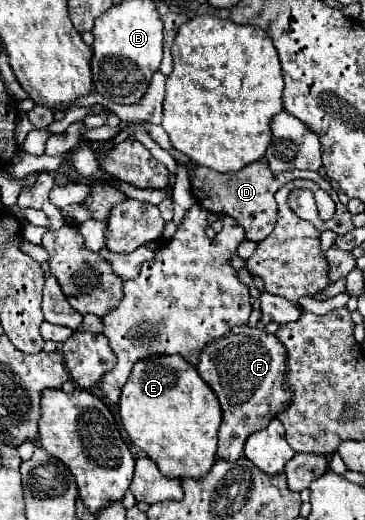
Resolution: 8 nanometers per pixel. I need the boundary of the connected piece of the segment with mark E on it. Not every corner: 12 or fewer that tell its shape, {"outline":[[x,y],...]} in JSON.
{"outline":[[139,360],[121,422],[167,478],[215,464],[221,406],[195,366]]}

